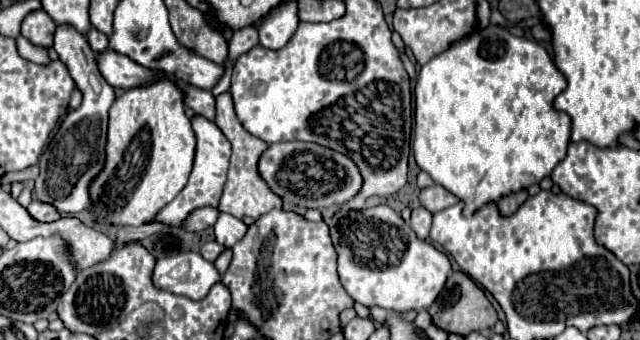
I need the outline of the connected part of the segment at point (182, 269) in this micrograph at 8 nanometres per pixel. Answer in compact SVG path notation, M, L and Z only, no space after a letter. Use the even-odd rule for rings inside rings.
M179 253L177 257L159 259L153 273L153 283L159 289L185 295L195 301L203 299L219 281L221 273L199 253Z

